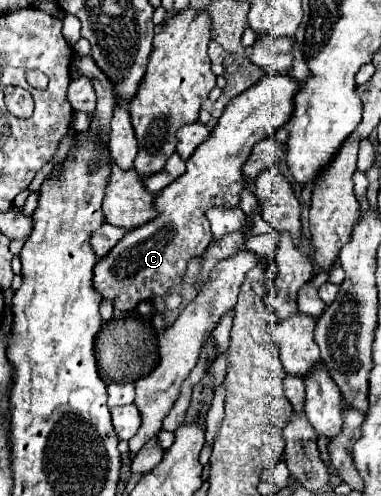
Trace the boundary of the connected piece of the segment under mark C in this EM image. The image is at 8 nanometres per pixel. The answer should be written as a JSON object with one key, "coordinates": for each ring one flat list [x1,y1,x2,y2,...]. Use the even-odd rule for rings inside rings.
{"coordinates":[[266,75,260,83,226,105,208,141,188,159,186,173,156,195,154,207,158,217,148,225,128,231,112,253,98,261,94,269,94,287,104,299,114,303,114,311,124,313,136,309,140,301,166,295,170,287,182,281,188,261,202,257,214,239,208,219,204,217,206,209,212,205,238,207,240,191,244,189,242,165,258,141,270,137,288,121,298,89,300,83,288,75]]}

